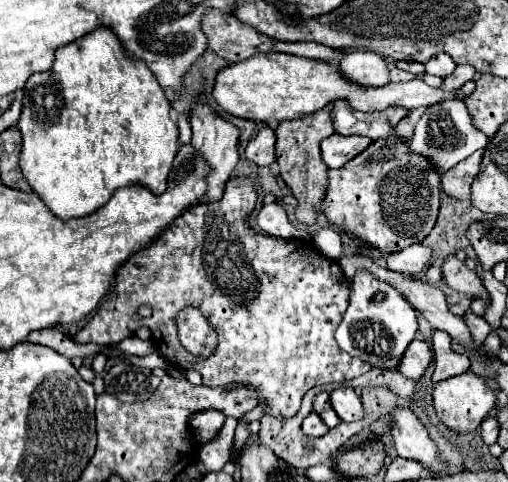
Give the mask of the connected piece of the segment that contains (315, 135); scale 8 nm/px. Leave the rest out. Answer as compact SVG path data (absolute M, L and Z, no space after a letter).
M327 104L323 110L307 114L303 118L295 120L283 120L279 122L275 134L277 134L277 164L279 164L279 176L289 186L293 196L297 198L297 220L301 224L315 224L317 214L321 212L321 200L327 190L327 166L321 160L319 144L327 136L331 136L333 122L331 122L331 104Z

